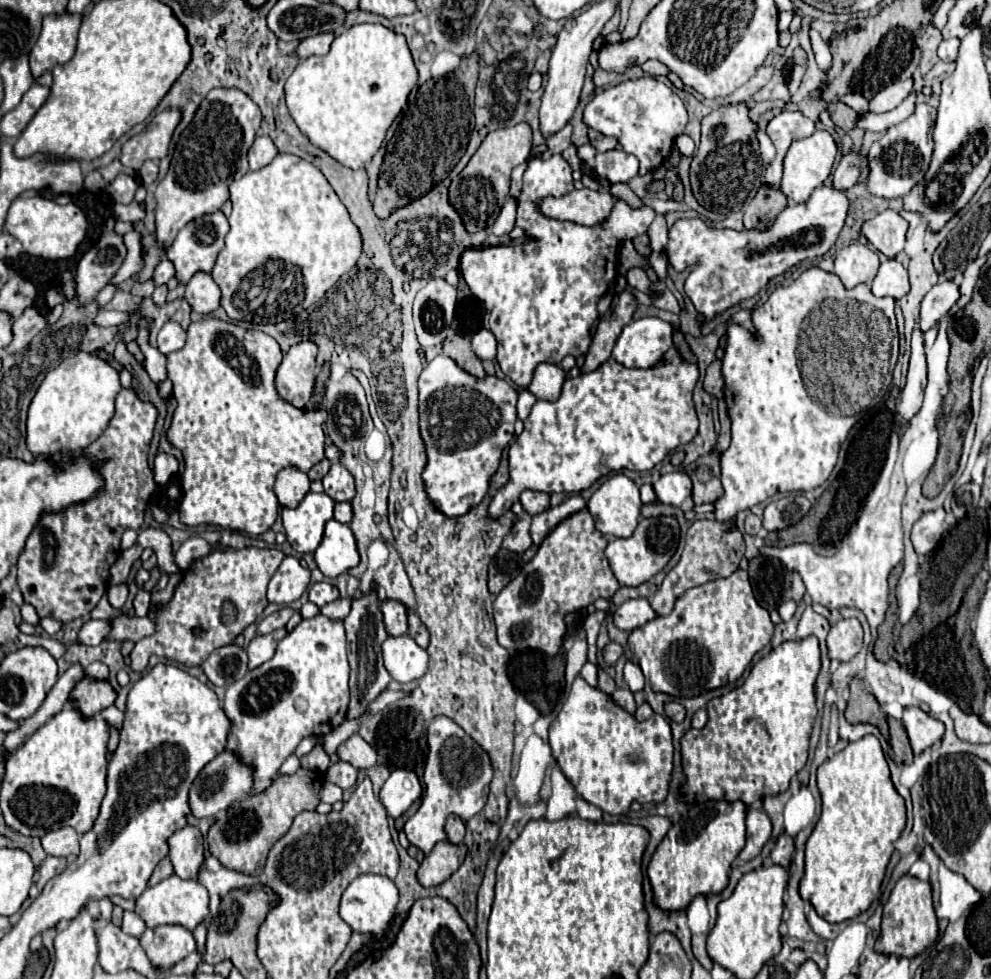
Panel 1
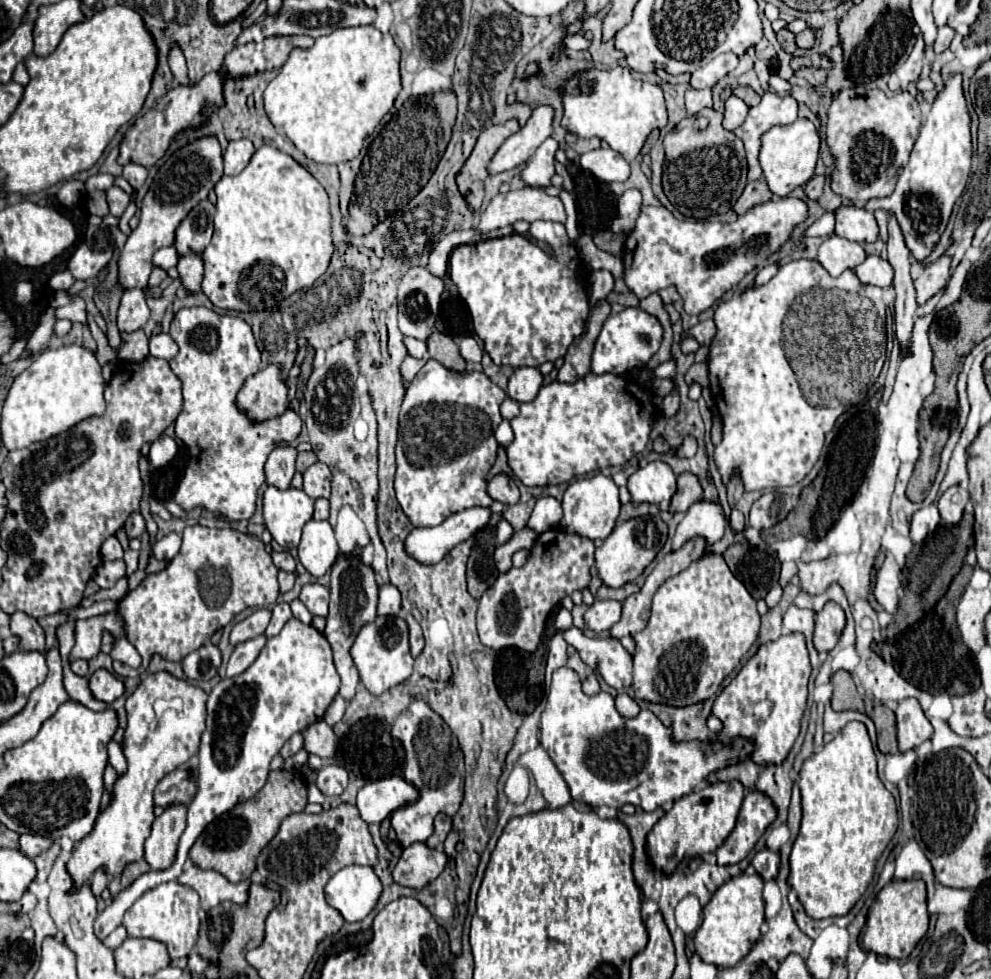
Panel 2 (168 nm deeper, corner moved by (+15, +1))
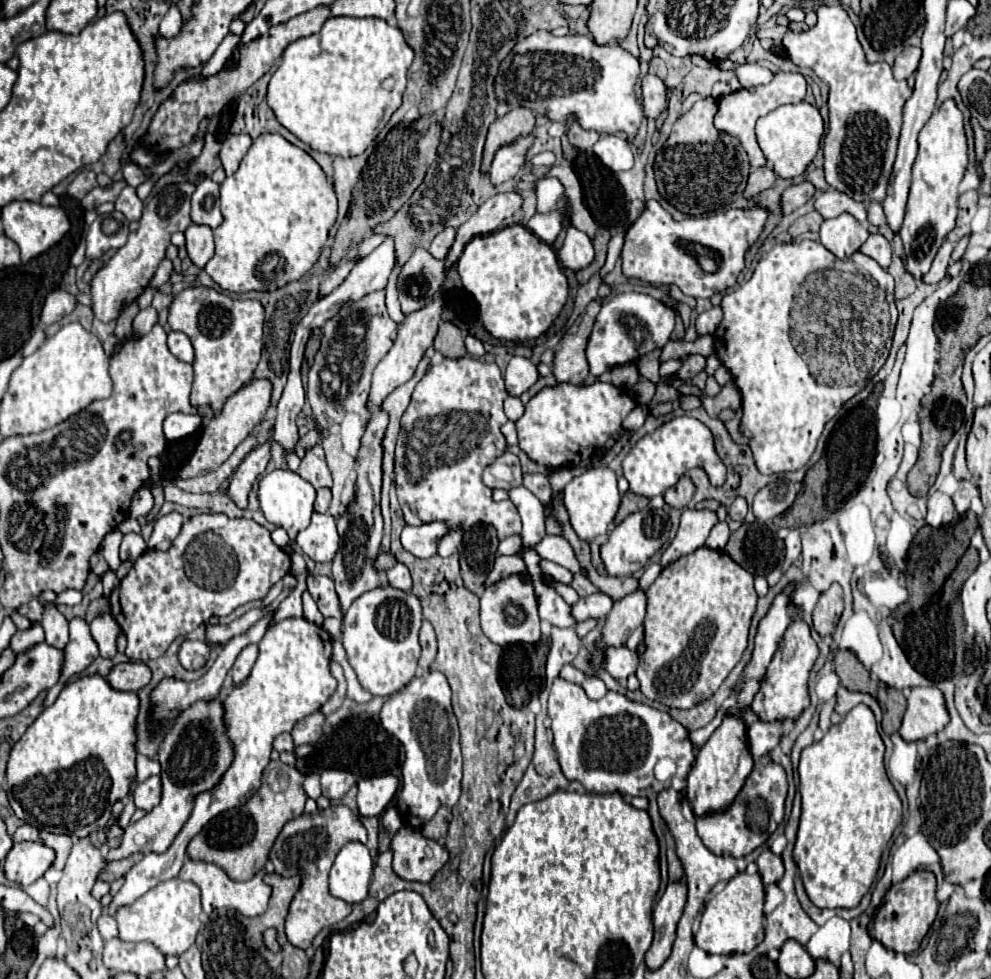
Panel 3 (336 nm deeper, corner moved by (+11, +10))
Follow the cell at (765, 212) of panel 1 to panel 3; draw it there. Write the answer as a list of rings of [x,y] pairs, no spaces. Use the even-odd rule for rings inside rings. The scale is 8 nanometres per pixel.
[[[769,165],[759,167],[759,169],[751,171],[749,181],[747,181],[747,189],[745,189],[745,193],[743,193],[743,195],[745,195],[747,199],[751,199],[751,197],[759,195],[761,191],[769,189],[769,187],[775,183],[775,179],[777,179],[777,175],[773,173],[773,169],[771,169]]]

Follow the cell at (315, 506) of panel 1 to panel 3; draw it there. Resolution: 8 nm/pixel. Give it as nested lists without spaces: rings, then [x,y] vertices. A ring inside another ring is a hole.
[[[275,469],[267,473],[259,481],[259,505],[265,513],[265,519],[277,527],[283,527],[291,539],[297,537],[301,529],[309,525],[309,519],[313,515],[313,503],[315,503],[315,489],[305,479],[301,479],[297,473],[289,469]]]

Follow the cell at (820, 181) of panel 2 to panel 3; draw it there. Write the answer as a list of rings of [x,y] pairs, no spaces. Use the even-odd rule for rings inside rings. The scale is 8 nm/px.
[[[797,181],[795,185],[787,187],[781,195],[781,213],[789,215],[791,211],[799,209],[803,203],[807,203],[815,195],[815,187],[807,181]]]

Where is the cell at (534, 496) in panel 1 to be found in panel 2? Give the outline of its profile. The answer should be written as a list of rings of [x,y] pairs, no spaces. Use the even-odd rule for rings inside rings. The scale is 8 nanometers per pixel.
[[[495,476],[493,480],[489,480],[487,484],[487,492],[493,500],[499,500],[507,506],[513,506],[519,502],[519,488],[513,480],[509,480],[507,476]]]

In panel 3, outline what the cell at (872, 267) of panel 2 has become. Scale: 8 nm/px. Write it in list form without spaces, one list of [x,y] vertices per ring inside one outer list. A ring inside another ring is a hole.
[[[871,233],[869,235],[869,239],[861,245],[861,253],[869,255],[871,259],[875,259],[883,269],[887,269],[889,263],[891,263],[891,245],[879,233]]]

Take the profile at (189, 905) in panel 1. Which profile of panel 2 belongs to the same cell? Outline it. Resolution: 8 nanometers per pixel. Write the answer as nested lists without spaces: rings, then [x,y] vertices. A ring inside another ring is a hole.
[[[165,882],[151,890],[147,890],[143,896],[137,898],[137,902],[125,912],[123,926],[127,928],[129,936],[135,938],[153,938],[163,944],[167,944],[169,956],[181,958],[187,956],[199,934],[199,898],[195,890],[189,890],[189,886],[181,886],[179,882]]]

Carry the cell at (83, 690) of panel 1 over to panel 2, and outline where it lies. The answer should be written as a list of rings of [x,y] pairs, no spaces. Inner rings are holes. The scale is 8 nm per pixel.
[[[97,670],[91,678],[89,678],[89,690],[93,694],[95,700],[103,700],[107,704],[111,704],[115,698],[119,698],[125,690],[123,682],[113,676],[107,670]]]

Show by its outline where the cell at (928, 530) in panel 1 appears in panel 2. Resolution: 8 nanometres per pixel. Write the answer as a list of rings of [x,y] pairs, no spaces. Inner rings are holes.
[[[929,504],[921,510],[917,510],[911,518],[911,530],[909,530],[909,538],[913,544],[923,542],[925,536],[929,532],[933,532],[939,524],[939,512],[937,512],[937,504]]]

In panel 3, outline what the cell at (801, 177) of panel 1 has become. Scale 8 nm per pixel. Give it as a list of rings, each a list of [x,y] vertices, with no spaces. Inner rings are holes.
[[[807,101],[795,105],[789,103],[759,117],[755,131],[759,147],[765,153],[767,163],[773,167],[773,171],[783,179],[795,179],[805,173],[807,165],[819,151],[819,139],[823,135],[823,119],[819,115],[819,109]]]

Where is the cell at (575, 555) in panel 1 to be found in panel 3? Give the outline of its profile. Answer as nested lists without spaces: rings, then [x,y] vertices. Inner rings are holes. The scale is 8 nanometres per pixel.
[[[511,575],[485,589],[481,597],[481,629],[495,645],[537,643],[541,637],[537,601],[531,583],[523,583],[519,575]]]

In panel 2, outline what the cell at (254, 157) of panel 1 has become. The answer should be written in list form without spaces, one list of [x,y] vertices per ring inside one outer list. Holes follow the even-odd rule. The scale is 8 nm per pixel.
[[[241,138],[235,142],[229,142],[225,154],[223,154],[223,162],[225,162],[225,174],[239,174],[251,160],[251,156],[255,154],[255,146],[251,140]]]

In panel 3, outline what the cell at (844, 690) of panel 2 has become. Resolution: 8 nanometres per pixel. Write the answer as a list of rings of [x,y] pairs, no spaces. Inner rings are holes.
[[[835,651],[835,673],[841,679],[841,685],[851,691],[869,691],[871,675],[863,667],[863,663],[857,659],[853,651]]]

